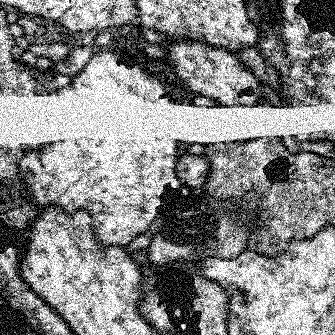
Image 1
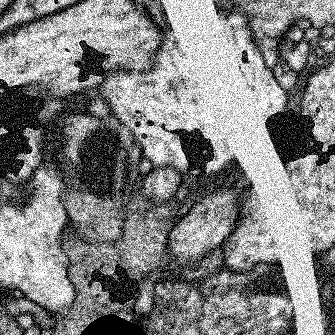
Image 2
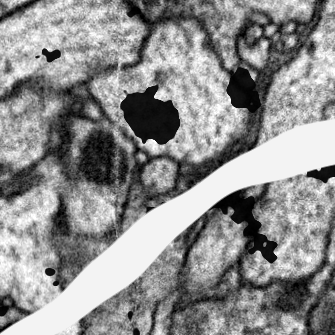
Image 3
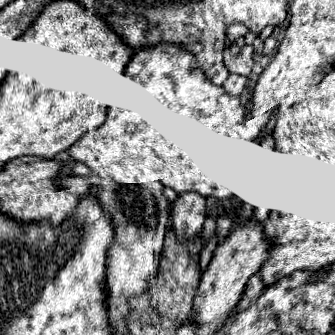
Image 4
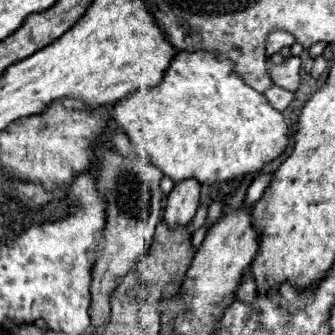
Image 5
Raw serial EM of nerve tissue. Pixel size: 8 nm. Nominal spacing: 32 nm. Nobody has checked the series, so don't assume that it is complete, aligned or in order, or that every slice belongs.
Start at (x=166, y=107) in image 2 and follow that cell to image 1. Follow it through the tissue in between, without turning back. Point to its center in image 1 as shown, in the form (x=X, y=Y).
(x=116, y=164)

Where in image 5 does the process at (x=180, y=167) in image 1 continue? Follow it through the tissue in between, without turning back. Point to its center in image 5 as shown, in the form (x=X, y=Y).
(x=182, y=204)

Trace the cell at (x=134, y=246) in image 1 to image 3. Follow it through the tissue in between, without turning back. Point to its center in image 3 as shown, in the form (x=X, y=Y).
(x=91, y=110)

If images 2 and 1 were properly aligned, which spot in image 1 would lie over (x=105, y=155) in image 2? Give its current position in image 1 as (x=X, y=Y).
(x=184, y=224)

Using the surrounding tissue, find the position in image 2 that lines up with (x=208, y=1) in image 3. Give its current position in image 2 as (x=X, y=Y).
(x=255, y=0)

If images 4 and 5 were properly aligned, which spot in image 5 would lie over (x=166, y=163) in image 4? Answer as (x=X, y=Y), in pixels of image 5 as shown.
(x=213, y=135)

